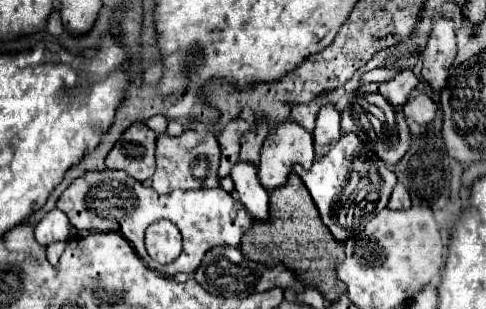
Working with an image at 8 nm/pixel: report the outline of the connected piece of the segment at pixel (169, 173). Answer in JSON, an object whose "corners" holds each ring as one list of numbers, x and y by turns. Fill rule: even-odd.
{"corners":[[187,129,179,137,169,137,161,133,157,137,157,171,153,175,153,189,159,193,167,193,173,189,195,189,195,187,217,187,217,167,219,167,221,151,217,147,217,139,211,131,195,131]]}

